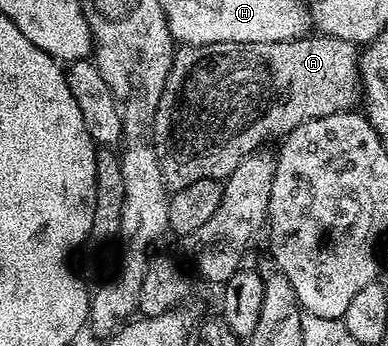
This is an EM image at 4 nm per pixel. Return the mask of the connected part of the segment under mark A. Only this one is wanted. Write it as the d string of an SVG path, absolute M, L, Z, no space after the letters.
M321 33L287 43L179 46L154 118L154 148L166 190L173 193L187 189L201 179L224 181L244 157L265 148L269 139L285 137L301 123L351 110L360 99L359 58L355 44Z

